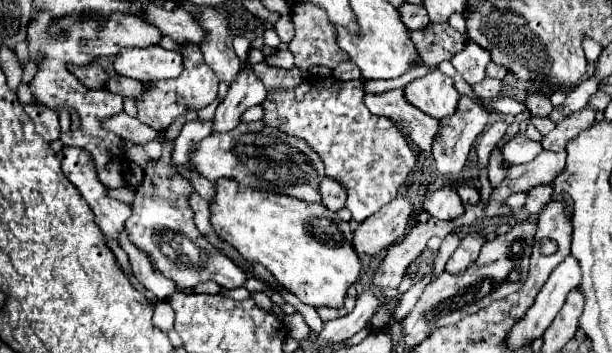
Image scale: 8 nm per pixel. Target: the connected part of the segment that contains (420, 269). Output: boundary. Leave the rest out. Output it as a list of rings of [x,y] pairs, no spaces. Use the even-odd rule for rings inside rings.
[[[424,249],[422,255],[412,263],[412,267],[406,269],[406,277],[412,277],[412,285],[422,281],[426,275],[434,271],[434,259],[436,259],[436,251]]]

